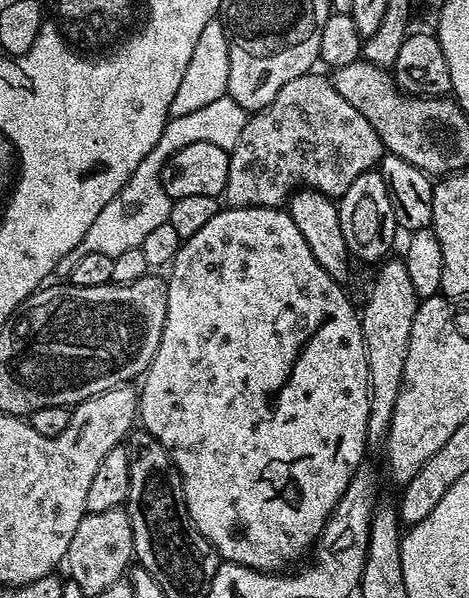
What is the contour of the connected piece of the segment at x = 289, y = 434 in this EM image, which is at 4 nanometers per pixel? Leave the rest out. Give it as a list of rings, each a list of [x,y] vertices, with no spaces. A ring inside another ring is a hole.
[[[248,205],[246,207],[223,207],[217,215],[213,215],[213,219],[209,219],[209,223],[205,223],[205,227],[201,227],[201,231],[197,231],[197,235],[186,238],[180,244],[174,261],[169,266],[171,277],[166,278],[167,283],[167,314],[165,315],[165,331],[161,335],[161,343],[157,347],[157,355],[151,360],[151,366],[147,368],[145,376],[142,378],[141,384],[143,389],[138,390],[139,394],[139,412],[138,420],[143,421],[142,428],[148,433],[152,433],[161,443],[161,447],[165,447],[165,451],[170,455],[171,461],[175,464],[175,470],[179,473],[179,478],[183,480],[183,498],[187,504],[187,513],[191,517],[191,521],[199,528],[199,533],[207,540],[209,544],[215,548],[223,561],[235,561],[239,565],[247,565],[250,569],[262,569],[264,571],[279,571],[290,561],[298,562],[299,556],[306,554],[308,550],[314,546],[318,536],[323,532],[323,526],[326,525],[328,517],[338,505],[339,500],[343,498],[343,493],[350,487],[355,473],[359,469],[359,464],[363,461],[363,447],[368,446],[367,440],[367,419],[369,417],[369,403],[371,402],[371,389],[367,385],[367,348],[363,342],[363,322],[357,309],[351,306],[351,301],[347,298],[347,293],[343,290],[344,286],[340,282],[335,281],[325,271],[325,267],[321,267],[321,263],[317,263],[317,259],[313,259],[313,251],[309,251],[309,243],[305,243],[301,231],[297,231],[297,223],[293,223],[293,219],[287,214],[286,208],[276,207],[266,209],[263,205]]]

